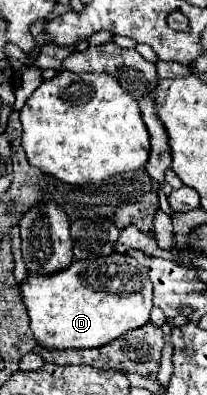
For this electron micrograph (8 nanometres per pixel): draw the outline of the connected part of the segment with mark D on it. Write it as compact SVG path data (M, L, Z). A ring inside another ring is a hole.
M127 254L75 260L63 272L29 276L21 286L21 296L31 318L35 340L49 350L105 346L121 334L145 326L153 308L153 286L147 270Z

